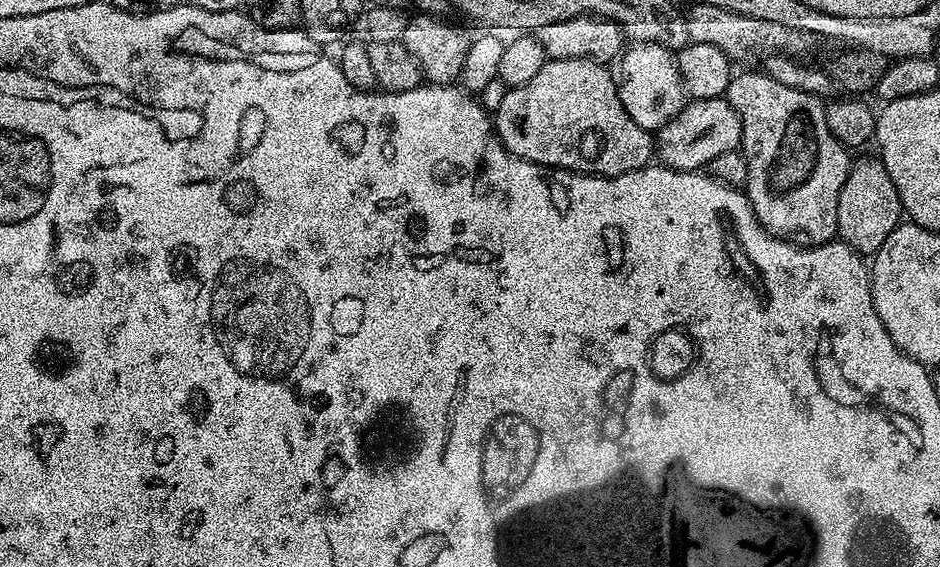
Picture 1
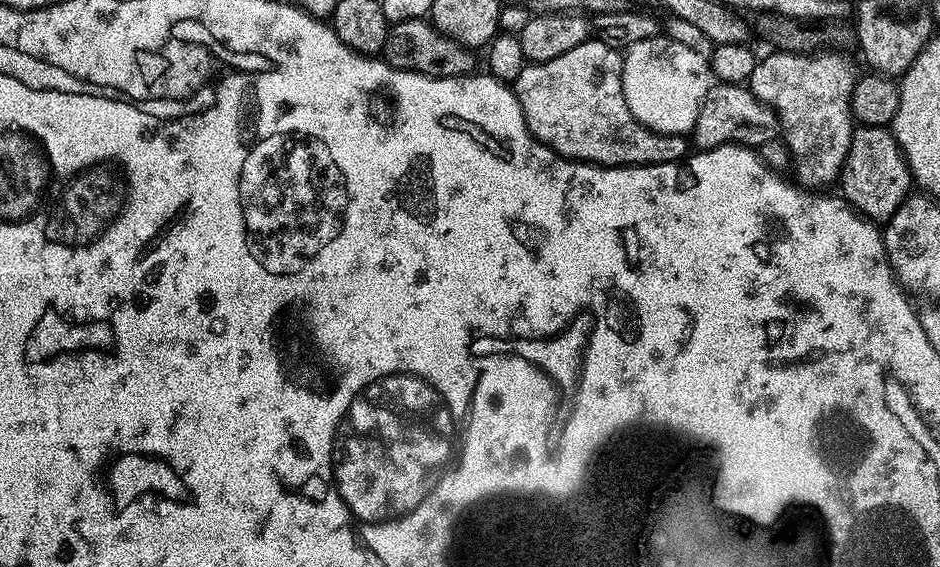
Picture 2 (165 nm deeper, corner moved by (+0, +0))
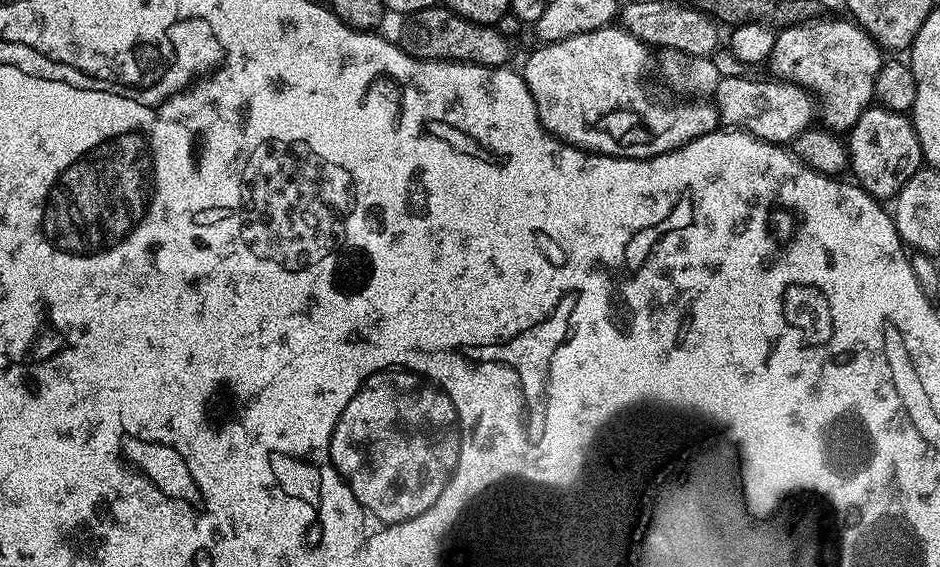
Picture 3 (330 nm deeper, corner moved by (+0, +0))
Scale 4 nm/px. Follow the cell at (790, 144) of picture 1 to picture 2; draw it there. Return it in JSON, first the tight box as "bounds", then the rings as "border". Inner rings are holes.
{"bounds":[747,51,857,190],"border":[[[769,51],[769,56],[761,55],[747,80],[756,97],[768,105],[776,114],[778,132],[788,148],[791,171],[796,171],[795,183],[805,190],[824,190],[827,184],[835,185],[844,170],[846,154],[852,141],[852,91],[857,77],[852,76],[852,68],[840,54],[809,54],[799,56],[789,52]]]}

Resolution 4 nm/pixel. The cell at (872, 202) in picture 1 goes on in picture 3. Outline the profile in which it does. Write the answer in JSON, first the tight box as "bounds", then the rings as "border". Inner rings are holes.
{"bounds":[847,106,922,202],"border":[[[869,106],[858,122],[847,133],[848,162],[855,183],[865,192],[884,202],[910,182],[910,178],[922,167],[920,143],[911,119],[905,113],[892,112],[888,108]]]}

